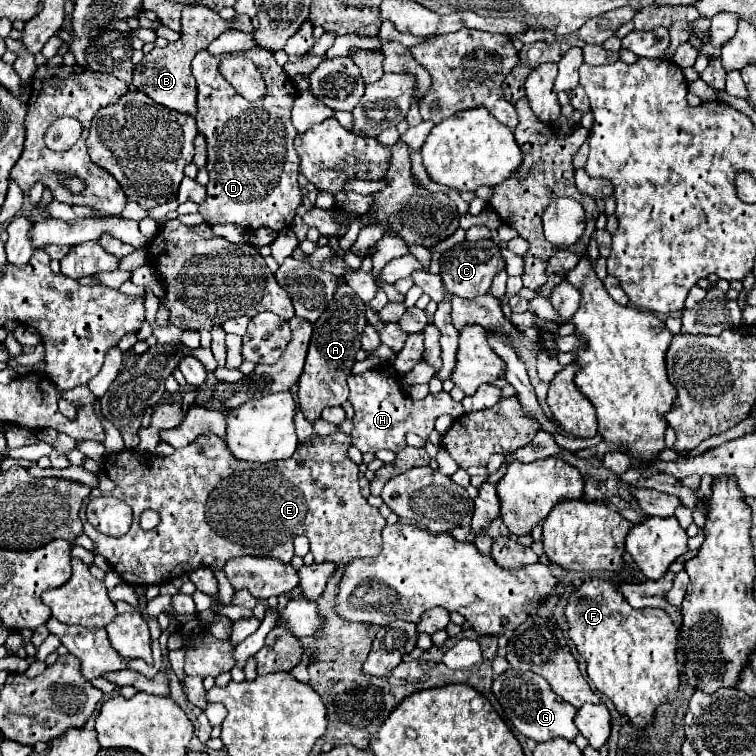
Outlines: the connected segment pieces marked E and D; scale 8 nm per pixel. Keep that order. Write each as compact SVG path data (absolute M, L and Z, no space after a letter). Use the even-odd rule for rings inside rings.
M336 432L330 436L316 436L312 446L298 446L298 452L288 460L276 460L270 464L248 464L232 456L224 440L214 434L200 436L190 446L176 450L172 456L142 454L138 450L122 450L110 454L104 460L106 476L116 484L114 496L124 500L134 510L134 522L128 534L120 538L104 536L98 530L84 528L96 542L96 554L102 554L110 566L120 574L120 578L134 586L160 586L160 594L176 594L178 588L172 582L178 576L192 572L194 568L222 570L230 558L250 554L268 556L284 564L290 564L294 556L294 538L306 536L310 540L310 550L314 562L334 562L344 568L352 558L378 556L382 550L382 528L386 520L378 508L370 506L360 494L358 486L358 464L348 458L348 448L352 446L352 436ZM144 510L156 510L160 514L160 524L154 530L142 530L138 516Z
M254 46L244 52L244 56L250 58L264 76L268 86L264 100L244 100L220 74L218 56L210 56L202 50L192 60L192 74L198 86L196 124L208 144L206 170L210 174L206 186L208 196L200 204L200 214L208 224L234 224L248 232L258 228L280 232L290 228L296 208L302 202L298 190L298 156L292 146L298 132L290 120L296 88L282 66L276 64L270 50Z

